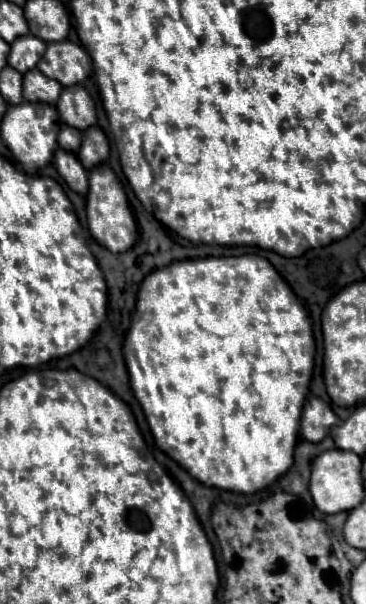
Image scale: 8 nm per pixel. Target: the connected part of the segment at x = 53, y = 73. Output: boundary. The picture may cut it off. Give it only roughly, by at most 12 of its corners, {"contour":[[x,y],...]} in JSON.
{"contour":[[69,40],[51,42],[37,68],[61,86],[83,84],[89,54]]}

